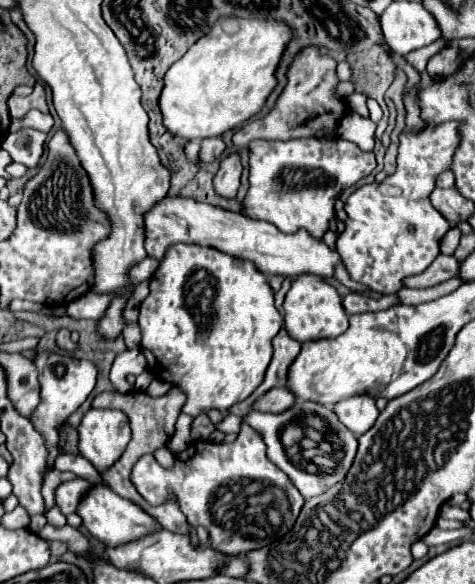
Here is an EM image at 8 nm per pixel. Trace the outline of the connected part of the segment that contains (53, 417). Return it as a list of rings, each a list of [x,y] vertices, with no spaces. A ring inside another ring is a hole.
[[[42,354],[34,360],[40,378],[40,404],[30,414],[30,422],[44,436],[48,448],[46,474],[54,468],[54,460],[58,458],[58,428],[68,420],[68,416],[88,398],[96,384],[96,366],[90,360],[76,360],[66,354]]]

